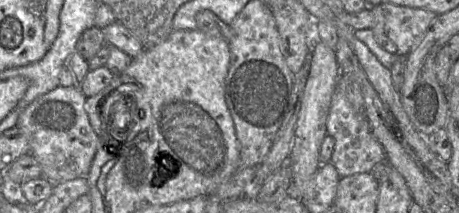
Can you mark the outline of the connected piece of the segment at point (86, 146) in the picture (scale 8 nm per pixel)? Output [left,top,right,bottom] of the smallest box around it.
[16,85,97,184]

